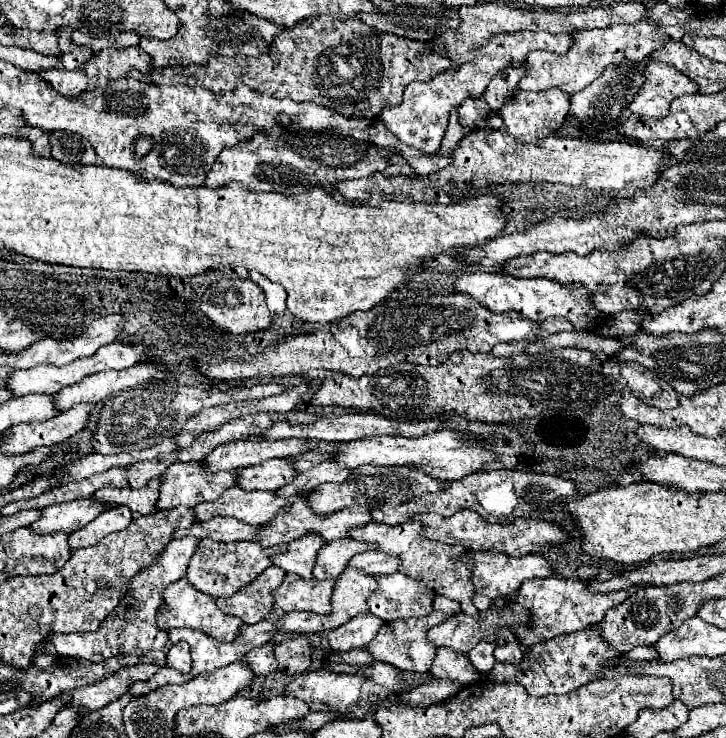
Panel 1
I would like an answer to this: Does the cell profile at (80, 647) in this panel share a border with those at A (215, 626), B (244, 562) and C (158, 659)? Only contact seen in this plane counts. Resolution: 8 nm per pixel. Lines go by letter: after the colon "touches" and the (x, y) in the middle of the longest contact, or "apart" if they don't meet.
A: touches (163, 603)
B: touches (190, 557)
C: touches (148, 651)

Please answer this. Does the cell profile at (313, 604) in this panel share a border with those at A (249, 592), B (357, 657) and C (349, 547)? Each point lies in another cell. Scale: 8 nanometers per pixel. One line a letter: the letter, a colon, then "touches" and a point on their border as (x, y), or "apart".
A: touches (274, 590)
B: apart
C: touches (322, 579)

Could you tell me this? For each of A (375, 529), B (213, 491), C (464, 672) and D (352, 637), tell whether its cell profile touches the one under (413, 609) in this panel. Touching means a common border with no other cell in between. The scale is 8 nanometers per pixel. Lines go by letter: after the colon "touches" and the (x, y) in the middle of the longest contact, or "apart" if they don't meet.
A: touches (417, 579)
B: apart
C: apart
D: touches (376, 615)

